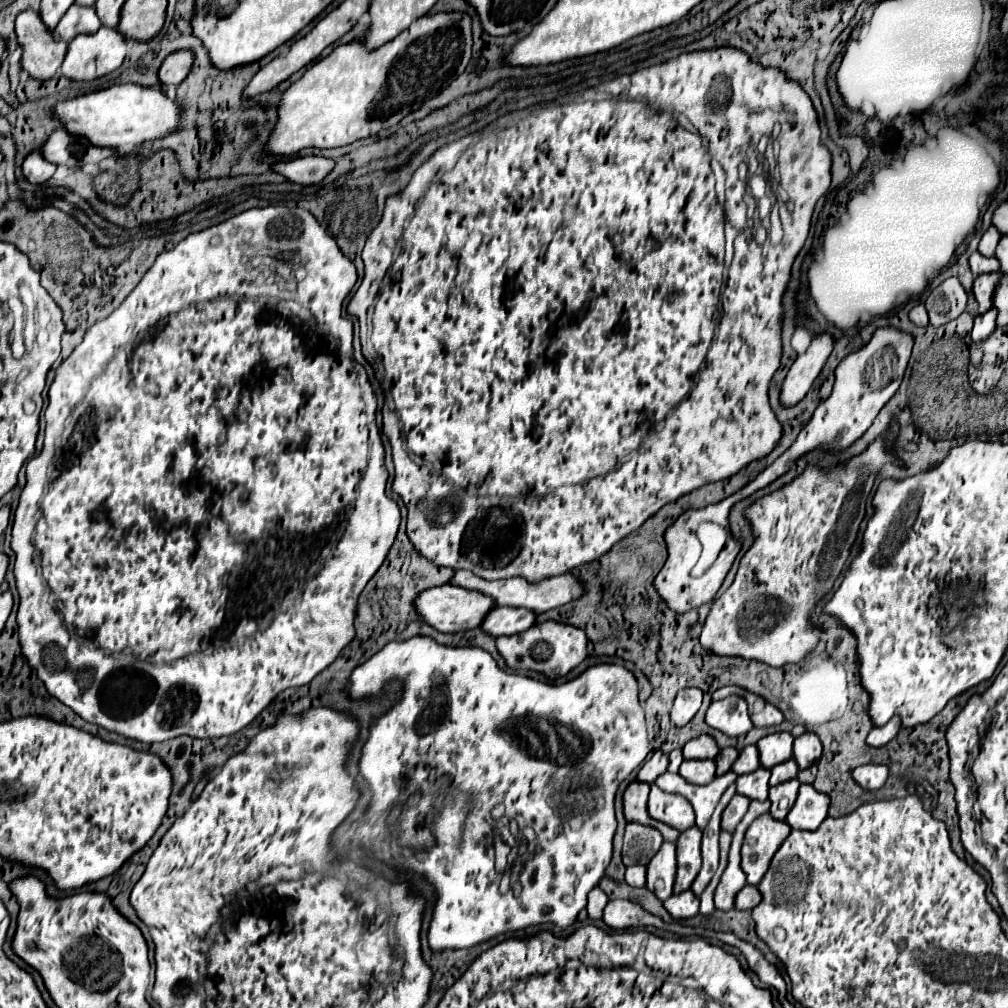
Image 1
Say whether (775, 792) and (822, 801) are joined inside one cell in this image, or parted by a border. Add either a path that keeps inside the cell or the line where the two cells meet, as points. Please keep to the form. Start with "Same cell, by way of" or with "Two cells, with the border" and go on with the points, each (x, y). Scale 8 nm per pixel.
Two cells, with the border (785, 821), (786, 817), (788, 816), (788, 813), (792, 810), (792, 807), (794, 806), (796, 799), (798, 798), (799, 788), (801, 787), (801, 784)

